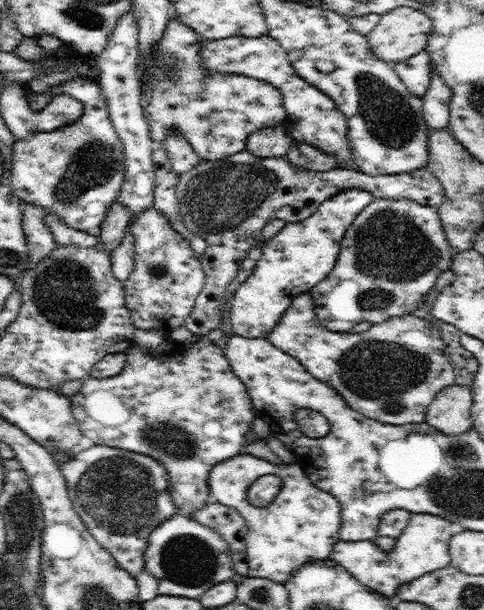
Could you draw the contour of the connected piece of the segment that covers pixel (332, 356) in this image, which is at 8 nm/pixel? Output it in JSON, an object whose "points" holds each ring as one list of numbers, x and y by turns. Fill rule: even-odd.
{"points":[[308,291,292,300,267,339,277,349,296,357,296,360,300,361,300,364,304,365,316,380,338,391,348,403,348,407,366,417,390,425,426,422,426,410,435,396,442,389,455,384,453,364,445,353,445,344,438,329,432,325,432,322,420,320,411,313,392,317,384,321,382,327,373,324,364,333,332,332,317,321,314,303]]}

